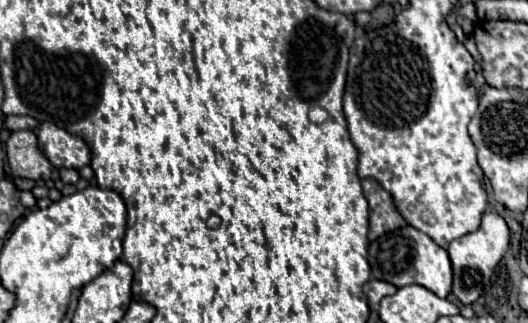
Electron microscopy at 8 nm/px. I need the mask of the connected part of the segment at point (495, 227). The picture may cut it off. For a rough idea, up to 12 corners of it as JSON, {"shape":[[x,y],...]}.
{"shape":[[493,212],[447,248],[451,294],[465,306],[481,296],[509,248]]}

